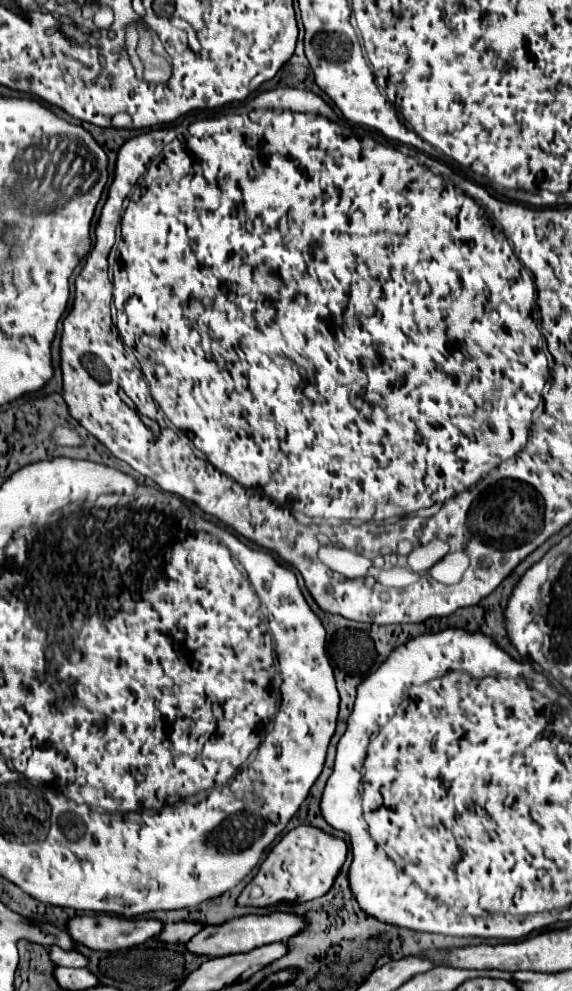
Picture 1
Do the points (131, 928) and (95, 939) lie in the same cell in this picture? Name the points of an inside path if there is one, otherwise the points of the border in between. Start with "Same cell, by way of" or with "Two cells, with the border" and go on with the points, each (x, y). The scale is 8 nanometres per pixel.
Same cell, by way of (112, 929)

